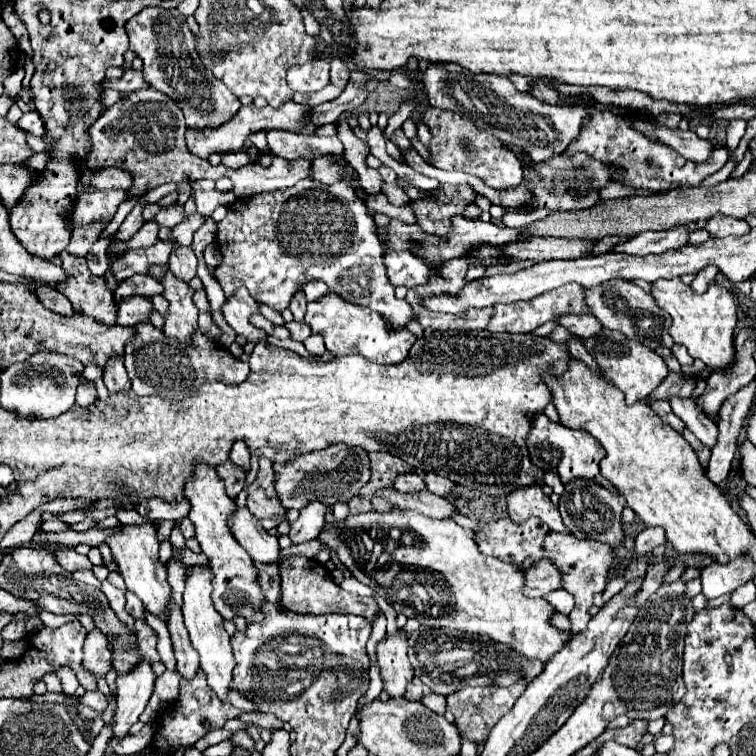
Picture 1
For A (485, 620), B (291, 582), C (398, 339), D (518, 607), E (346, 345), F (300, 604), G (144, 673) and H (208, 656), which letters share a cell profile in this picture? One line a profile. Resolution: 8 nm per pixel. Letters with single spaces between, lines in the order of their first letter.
A D
B F
C E
G
H

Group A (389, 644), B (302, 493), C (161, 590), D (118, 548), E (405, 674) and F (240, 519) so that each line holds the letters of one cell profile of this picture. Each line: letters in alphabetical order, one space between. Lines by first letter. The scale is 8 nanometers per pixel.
A E
B
C D
F

